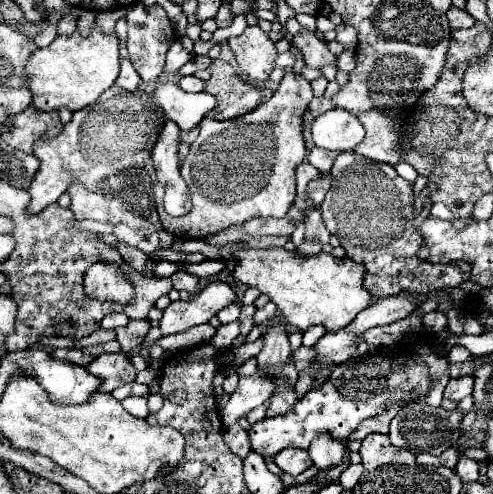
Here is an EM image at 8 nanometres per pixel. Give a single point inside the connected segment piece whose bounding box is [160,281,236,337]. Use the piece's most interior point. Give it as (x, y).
(181, 315)

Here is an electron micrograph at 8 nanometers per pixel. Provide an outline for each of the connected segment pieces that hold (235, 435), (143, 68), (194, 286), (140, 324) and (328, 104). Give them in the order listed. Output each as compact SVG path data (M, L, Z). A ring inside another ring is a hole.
M236 423L236 425L230 425L230 427L226 427L222 437L224 437L224 443L230 447L230 451L232 451L234 455L238 455L240 459L244 459L244 457L250 453L246 429L242 429L238 423Z
M136 3L128 11L126 19L128 19L128 41L126 41L126 49L128 49L128 55L130 55L130 61L132 61L134 69L138 71L138 75L142 77L142 81L158 81L158 77L164 71L166 53L168 53L170 45L176 41L174 25L170 23L166 11L160 5L146 7L142 3Z
M178 271L172 275L172 283L174 283L174 289L178 291L188 291L188 293L196 293L200 289L198 285L198 277L196 275L190 275L186 271Z
M148 319L130 321L126 327L118 329L118 331L116 331L116 333L118 333L116 339L118 339L118 343L122 345L122 351L128 353L128 351L132 351L134 347L138 347L138 345L144 341L148 329L150 329L150 321L148 321Z
M314 97L312 103L310 103L310 113L312 113L314 117L318 117L318 115L322 115L322 113L334 109L334 107L336 107L336 105L334 105L328 97Z

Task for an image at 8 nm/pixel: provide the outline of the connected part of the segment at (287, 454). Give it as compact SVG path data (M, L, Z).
M288 447L288 449L280 451L280 455L276 455L274 461L282 471L286 471L286 473L290 473L294 477L300 475L302 471L306 471L312 465L312 459L310 459L308 451L298 449L298 447Z

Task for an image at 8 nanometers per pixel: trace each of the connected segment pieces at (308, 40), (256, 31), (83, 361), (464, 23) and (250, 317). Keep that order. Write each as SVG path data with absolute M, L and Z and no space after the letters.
M304 29L300 35L294 35L292 45L302 49L306 67L310 67L310 69L322 69L324 65L334 65L336 67L336 55L332 55L328 51L326 43L322 43L312 31Z
M258 25L246 27L242 35L228 39L232 53L236 55L236 63L240 71L256 83L262 83L270 77L276 59L276 47L268 33L264 33Z
M56 349L54 351L54 357L56 359L66 359L70 363L76 363L76 365L82 365L82 367L90 365L92 359L96 359L94 355L88 355L88 353L80 351L80 349Z
M452 7L446 17L448 17L448 23L450 23L452 31L456 31L456 29L468 29L468 27L472 27L476 23L472 15L468 15L464 9L456 9L456 7Z
M244 305L242 307L242 313L238 317L238 321L240 321L240 335L248 335L250 329L254 327L254 313L256 313L254 305Z

